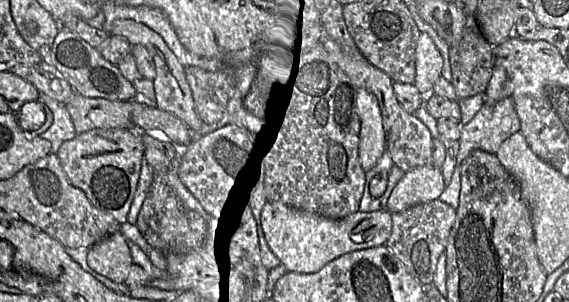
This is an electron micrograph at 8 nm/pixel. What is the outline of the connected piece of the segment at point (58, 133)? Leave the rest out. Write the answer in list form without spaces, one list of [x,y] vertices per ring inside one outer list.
[[[39,93],[39,101],[50,109],[53,116],[51,126],[40,137],[50,142],[50,153],[56,154],[61,144],[74,138],[77,133],[65,103],[58,102],[43,93]]]

